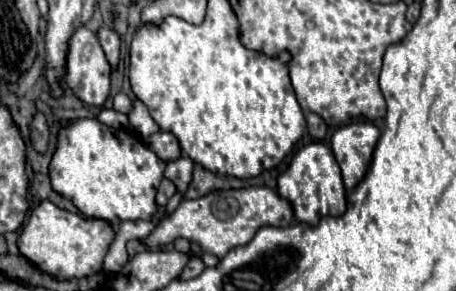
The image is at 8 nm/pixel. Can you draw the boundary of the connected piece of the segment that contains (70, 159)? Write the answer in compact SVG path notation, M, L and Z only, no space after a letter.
M87 117L87 119L77 119L67 129L59 131L57 151L51 159L49 171L51 171L53 189L69 197L85 217L105 219L117 227L121 225L121 221L137 221L137 219L151 221L153 219L153 215L157 213L155 191L163 179L165 163L137 135L129 131L111 129L99 123L95 117Z

